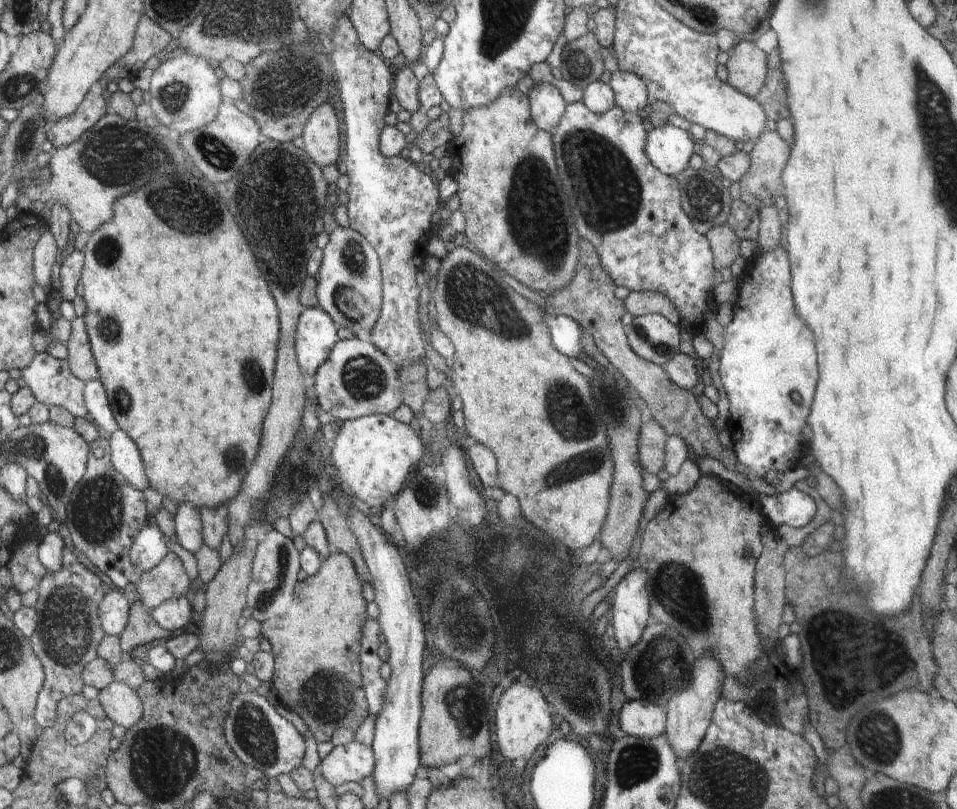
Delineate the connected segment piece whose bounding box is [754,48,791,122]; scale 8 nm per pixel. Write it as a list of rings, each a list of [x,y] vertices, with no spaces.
[[[777,48],[767,54],[767,78],[754,100],[764,110],[767,120],[776,122],[779,119],[791,119],[787,106],[786,82]]]

